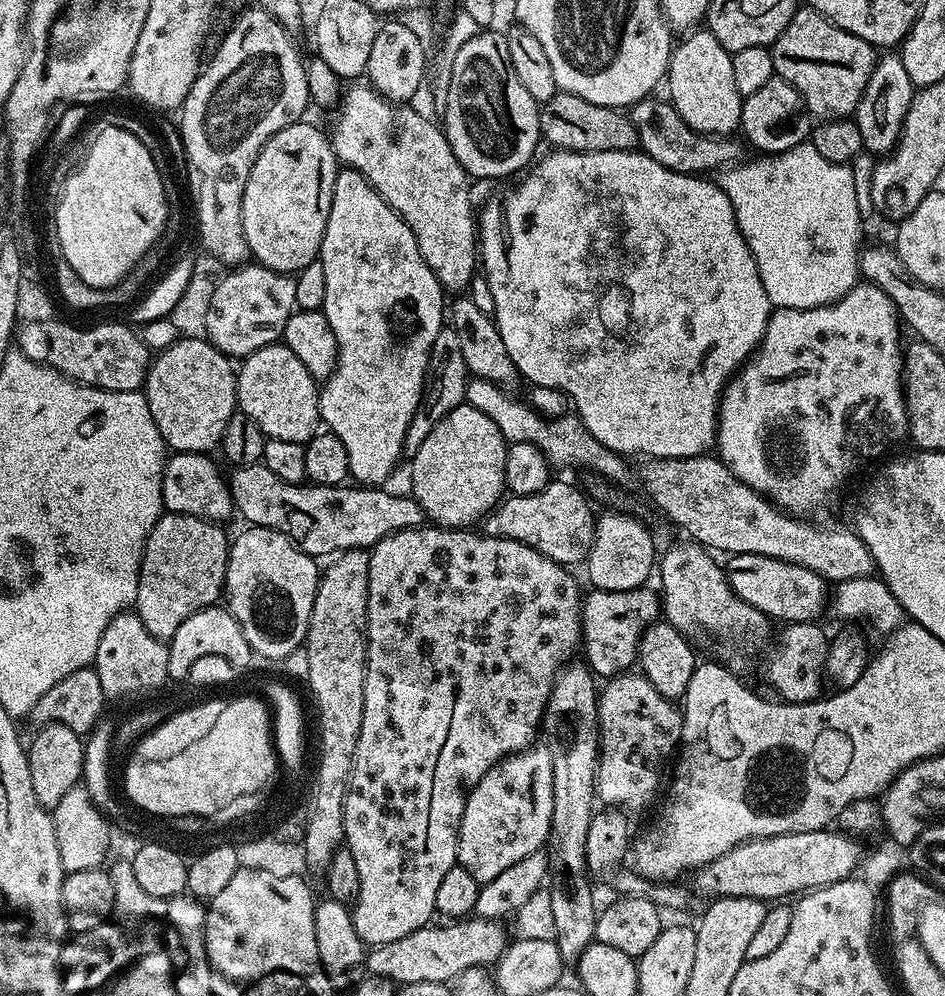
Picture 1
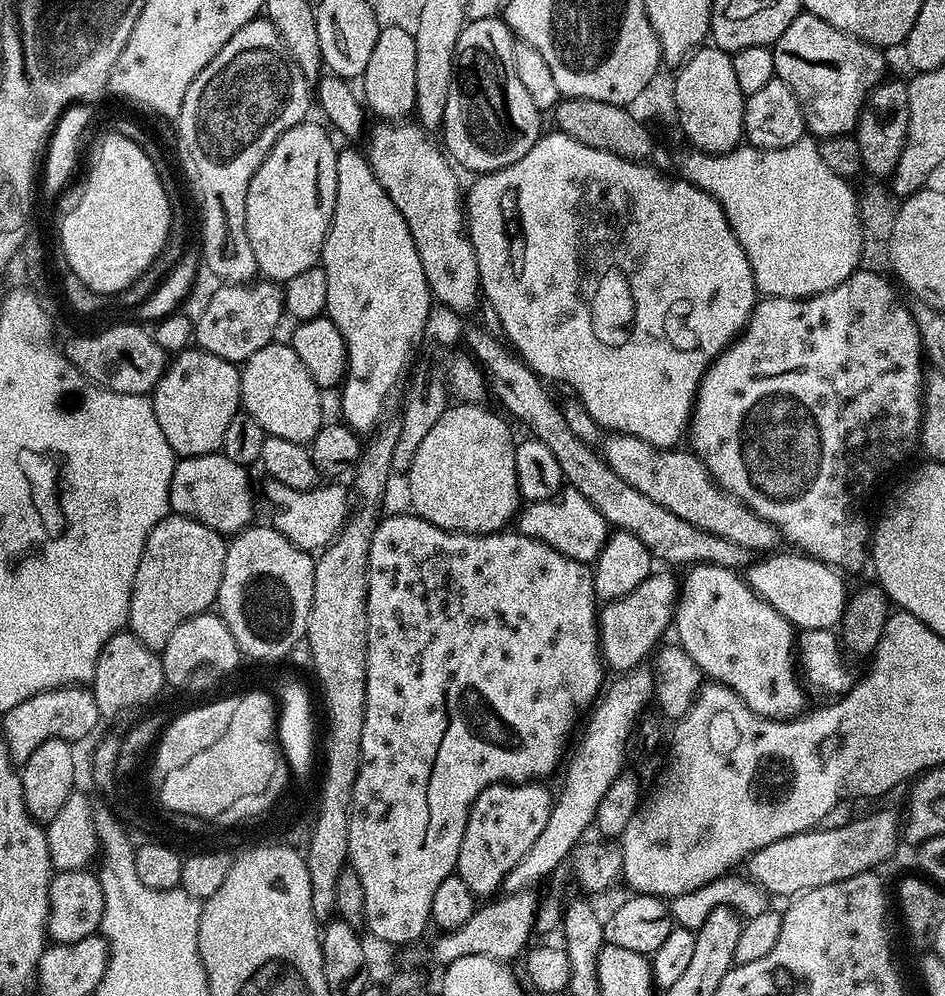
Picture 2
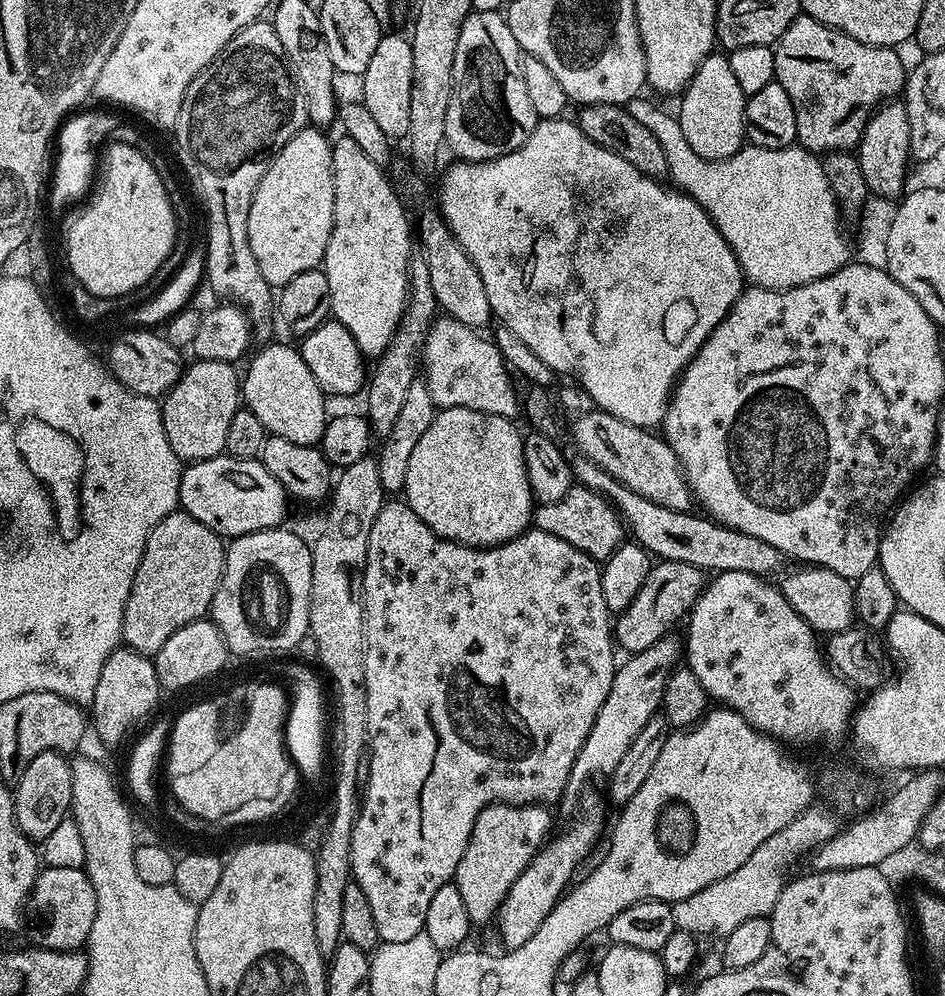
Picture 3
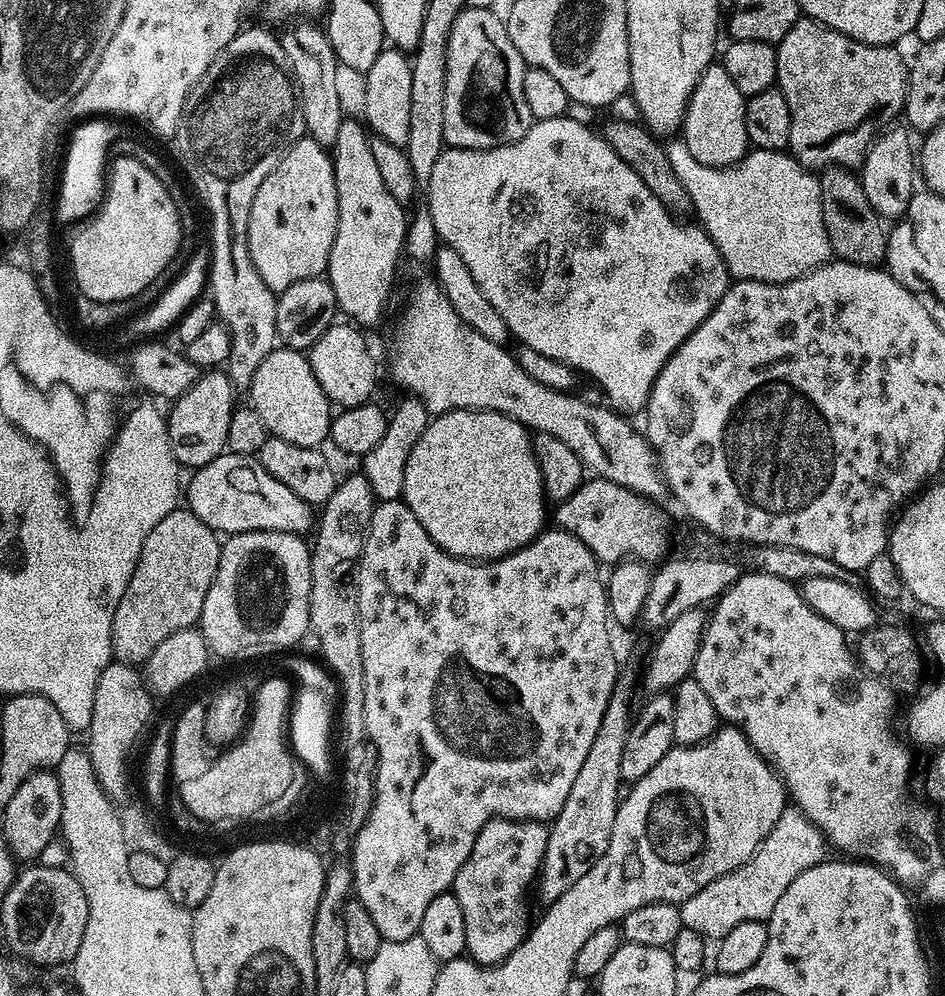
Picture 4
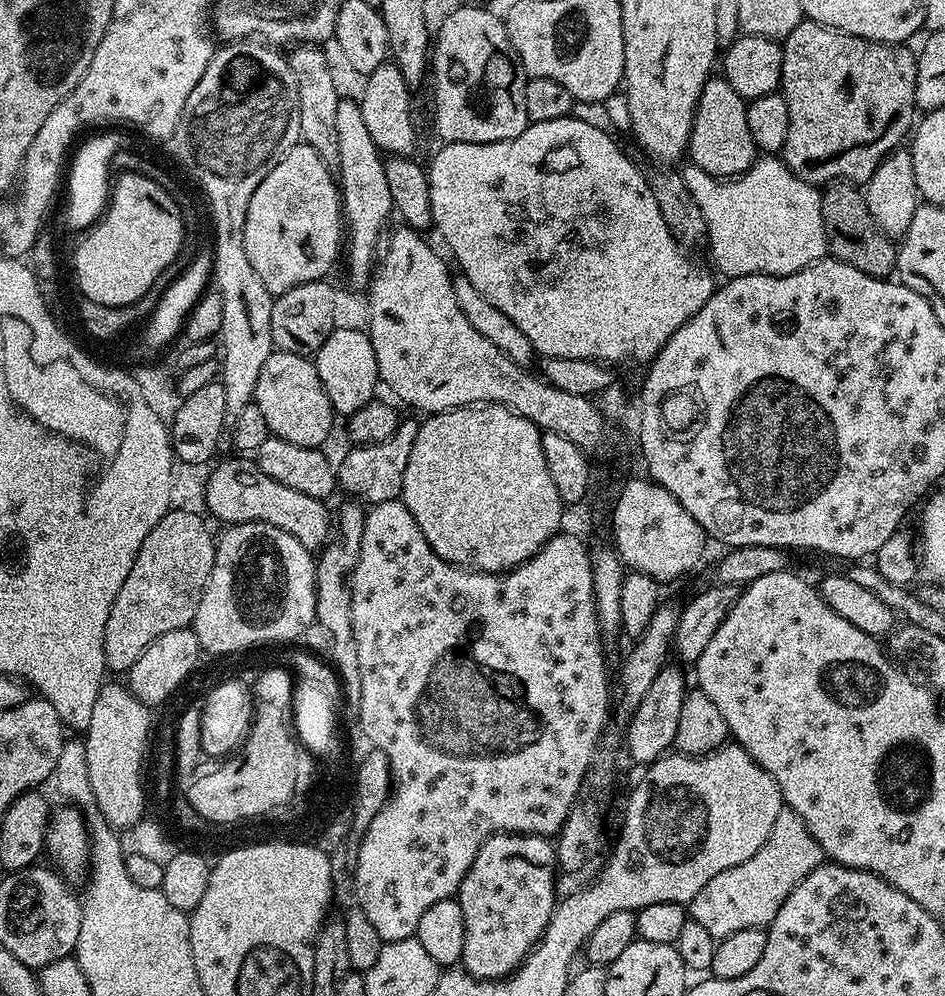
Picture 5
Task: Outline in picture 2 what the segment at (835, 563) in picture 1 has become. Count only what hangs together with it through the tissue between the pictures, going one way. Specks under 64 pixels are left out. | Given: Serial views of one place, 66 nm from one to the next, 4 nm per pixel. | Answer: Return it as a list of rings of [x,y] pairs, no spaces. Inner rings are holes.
[[[613,432],[605,437],[602,449],[605,463],[635,490],[650,498],[651,502],[665,507],[667,511],[690,522],[691,526],[700,527],[718,538],[729,539],[756,554],[767,553],[777,547],[776,543],[781,543],[782,537],[776,531],[775,524],[758,518],[758,514],[754,514],[741,500],[734,499],[724,491],[712,479],[708,467],[696,457],[695,452],[655,448],[650,442],[628,436],[625,432]]]

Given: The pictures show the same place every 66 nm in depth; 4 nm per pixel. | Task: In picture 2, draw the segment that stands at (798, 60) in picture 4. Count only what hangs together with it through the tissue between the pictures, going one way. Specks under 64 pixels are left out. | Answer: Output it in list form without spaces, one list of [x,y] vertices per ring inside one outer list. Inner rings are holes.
[[[801,11],[794,22],[782,30],[771,50],[775,79],[786,82],[794,98],[798,98],[805,129],[813,137],[855,133],[864,103],[886,76],[885,53],[879,47],[847,36],[842,30],[830,26],[830,22],[822,22],[822,18]]]

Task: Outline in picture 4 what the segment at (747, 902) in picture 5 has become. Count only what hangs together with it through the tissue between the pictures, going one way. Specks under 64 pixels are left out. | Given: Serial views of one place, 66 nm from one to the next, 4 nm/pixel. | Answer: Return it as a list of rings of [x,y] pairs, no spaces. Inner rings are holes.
[[[786,806],[774,822],[774,830],[766,834],[766,838],[758,846],[758,850],[745,864],[738,866],[730,874],[702,886],[698,894],[679,905],[680,917],[684,927],[694,930],[708,942],[719,942],[734,926],[747,920],[767,921],[774,910],[778,898],[782,898],[786,886],[802,874],[802,870],[810,870],[810,866],[819,864],[825,859],[826,841],[823,834],[814,826],[806,814],[795,806]]]

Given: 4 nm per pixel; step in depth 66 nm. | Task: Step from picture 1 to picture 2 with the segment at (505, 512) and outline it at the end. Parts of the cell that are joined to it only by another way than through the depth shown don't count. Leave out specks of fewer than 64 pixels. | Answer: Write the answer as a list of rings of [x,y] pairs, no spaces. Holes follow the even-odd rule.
[[[569,486],[561,488],[560,493],[546,502],[525,503],[519,509],[514,521],[515,527],[524,535],[574,558],[578,562],[591,565],[600,556],[602,546],[610,535],[610,525],[589,499]]]

